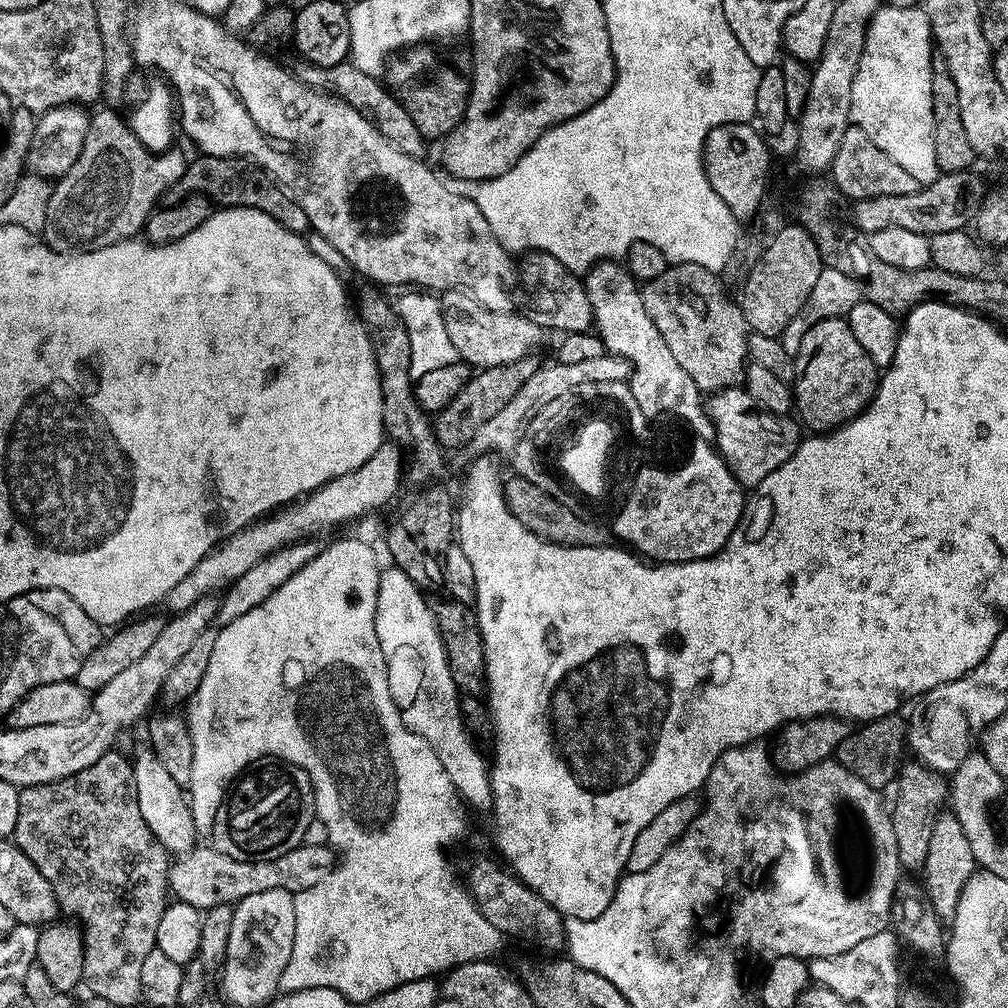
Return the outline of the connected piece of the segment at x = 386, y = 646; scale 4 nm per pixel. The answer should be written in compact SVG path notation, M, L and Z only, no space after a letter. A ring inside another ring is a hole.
M388 566L381 571L376 603L376 633L388 667L390 694L404 719L404 725L417 732L432 747L434 754L438 754L438 762L442 762L442 770L446 770L461 801L469 809L488 810L492 806L490 764L480 757L479 750L472 745L473 737L460 709L462 693L450 674L432 604L424 601L424 596L422 589L401 568Z

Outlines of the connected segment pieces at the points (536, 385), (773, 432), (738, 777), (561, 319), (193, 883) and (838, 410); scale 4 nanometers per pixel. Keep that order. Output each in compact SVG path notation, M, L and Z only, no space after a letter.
M605 354L602 358L585 358L584 361L573 364L551 363L545 363L540 367L532 375L530 382L526 382L526 386L522 386L522 390L518 390L518 394L514 394L514 398L510 398L510 402L506 402L506 406L502 406L502 410L498 410L494 418L490 418L490 422L486 422L477 430L476 437L471 442L473 449L477 448L480 452L509 451L511 453L523 437L524 429L536 412L544 404L554 401L564 391L575 393L578 388L583 389L590 383L627 381L632 375L632 368L627 360L611 354Z
M740 386L721 388L709 400L712 401L707 401L706 411L711 431L716 431L715 447L727 460L728 469L734 474L741 488L759 489L770 473L778 470L782 462L786 462L796 453L796 447L802 439L801 425L795 419L757 410L748 391Z
M753 742L744 744L740 748L728 748L724 751L716 759L716 765L708 775L706 785L708 801L706 799L703 801L700 812L692 819L688 829L666 850L666 854L662 854L662 858L658 858L658 862L654 862L654 866L650 866L650 870L628 872L621 876L620 883L616 885L616 896L610 902L610 906L606 906L606 910L602 910L602 914L598 914L598 918L568 920L565 923L566 949L568 948L567 955L571 960L586 970L594 970L594 974L602 974L602 978L606 978L606 982L613 984L621 994L628 994L632 998L630 1002L634 1002L634 1006L638 1004L638 988L640 988L640 982L634 978L634 972L638 970L638 974L640 972L648 974L648 950L656 948L656 942L658 942L656 930L660 930L660 928L670 930L666 926L674 926L674 932L676 932L678 926L684 926L690 920L700 918L704 912L708 912L708 918L714 918L718 916L719 910L724 904L736 904L736 892L744 892L744 912L748 912L748 904L756 904L756 908L752 908L752 912L756 912L756 917L761 921L771 917L770 923L774 928L781 928L783 932L792 932L794 956L801 958L842 954L846 950L850 950L850 946L858 946L858 942L862 942L862 938L870 938L870 934L878 934L889 927L892 895L896 892L902 869L900 859L896 857L896 840L891 833L891 815L886 811L885 805L884 808L880 805L881 793L866 782L862 782L862 778L858 778L858 774L851 772L846 765L832 758L784 778L788 780L775 780L771 776L772 764L768 761L768 752L763 748L764 746L763 743Z
M535 250L523 257L518 264L518 284L528 295L528 308L532 320L541 330L557 328L560 334L587 332L593 327L592 307L585 281L572 272L558 258L548 252Z
M302 843L294 850L269 860L239 860L222 854L211 846L197 846L185 852L180 860L168 869L168 887L176 900L186 902L201 910L216 904L235 905L250 894L262 894L262 890L286 890L301 892L315 884L321 884L334 867L334 852L328 844L310 846Z
M847 319L823 320L810 326L794 359L794 408L797 413L800 411L799 423L809 433L823 434L840 428L872 403L878 383L878 369L870 354L862 350L858 338L854 338Z

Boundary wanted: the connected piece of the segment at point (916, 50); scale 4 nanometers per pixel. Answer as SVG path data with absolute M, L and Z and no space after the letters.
M881 6L868 25L868 37L854 74L854 86L850 90L851 123L864 131L866 138L870 138L882 154L894 158L894 162L898 162L898 166L902 166L902 170L906 170L906 174L910 174L910 178L914 178L920 186L934 182L942 174L938 158L934 158L934 110L930 94L933 55L932 27L923 7Z

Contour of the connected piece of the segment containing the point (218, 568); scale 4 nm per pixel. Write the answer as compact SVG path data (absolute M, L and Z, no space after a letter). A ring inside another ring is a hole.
M395 443L381 444L378 450L374 450L374 454L370 454L370 458L366 458L366 462L362 462L362 466L358 466L358 470L350 470L346 474L335 476L316 491L309 492L307 496L273 511L217 544L211 552L205 554L202 562L198 562L198 566L194 566L190 574L186 574L186 578L182 578L182 582L178 582L178 586L174 586L174 590L170 590L166 598L169 613L184 612L190 606L194 606L198 598L219 593L242 574L246 574L246 570L250 570L250 566L254 566L262 558L279 548L284 548L287 544L295 544L319 533L316 532L319 528L348 524L351 520L390 503L392 495L400 488L400 476L402 480L406 472L406 460L403 455L400 457L399 451L401 452L401 449Z

